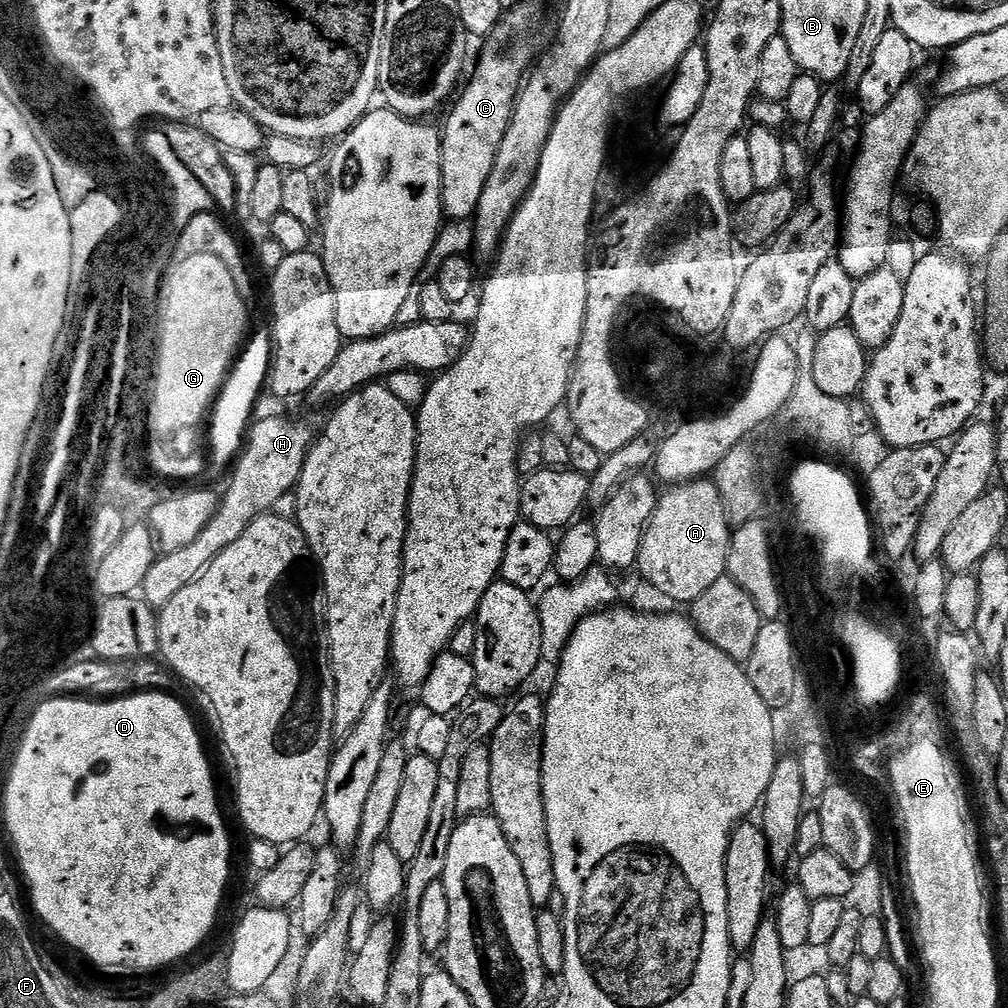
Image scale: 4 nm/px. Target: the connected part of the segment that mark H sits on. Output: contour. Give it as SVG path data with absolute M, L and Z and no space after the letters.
M268 416L265 420L258 420L251 425L247 433L246 443L231 469L231 472L233 471L232 481L229 482L224 496L222 492L222 499L219 501L216 513L212 515L210 522L202 530L202 534L198 534L198 538L195 538L190 545L156 558L150 566L142 587L142 599L151 608L155 610L163 608L170 602L170 598L174 598L174 594L178 594L178 590L182 590L182 586L190 586L190 582L194 582L202 575L214 562L214 558L222 554L222 550L226 550L231 544L238 542L242 534L246 534L249 524L253 524L258 517L271 513L275 509L278 498L282 498L282 494L293 491L300 481L308 450L314 443L314 432L311 432L302 421L287 420L284 416Z

